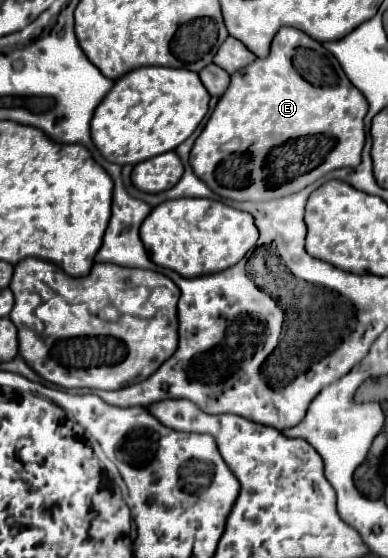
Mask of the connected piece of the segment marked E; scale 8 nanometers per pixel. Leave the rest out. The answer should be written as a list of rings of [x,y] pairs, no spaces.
[[[280,28],[272,40],[270,54],[254,60],[246,70],[232,76],[230,88],[220,98],[216,110],[206,122],[202,134],[192,148],[192,170],[222,198],[228,200],[266,200],[266,190],[280,188],[298,176],[314,172],[314,180],[338,168],[354,168],[360,162],[364,146],[364,116],[368,102],[348,78],[340,78],[334,86],[314,86],[306,82],[292,66],[292,50],[298,46],[322,46],[296,28]]]

